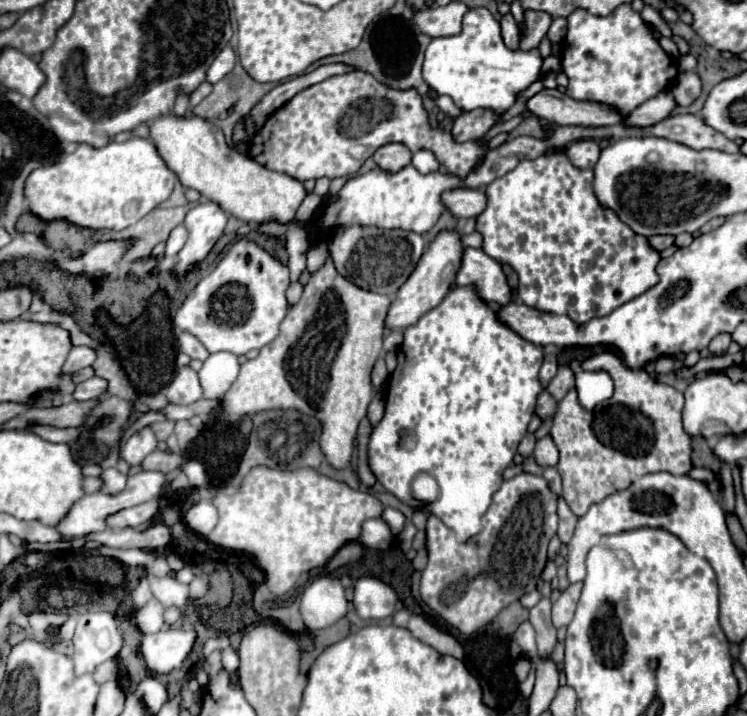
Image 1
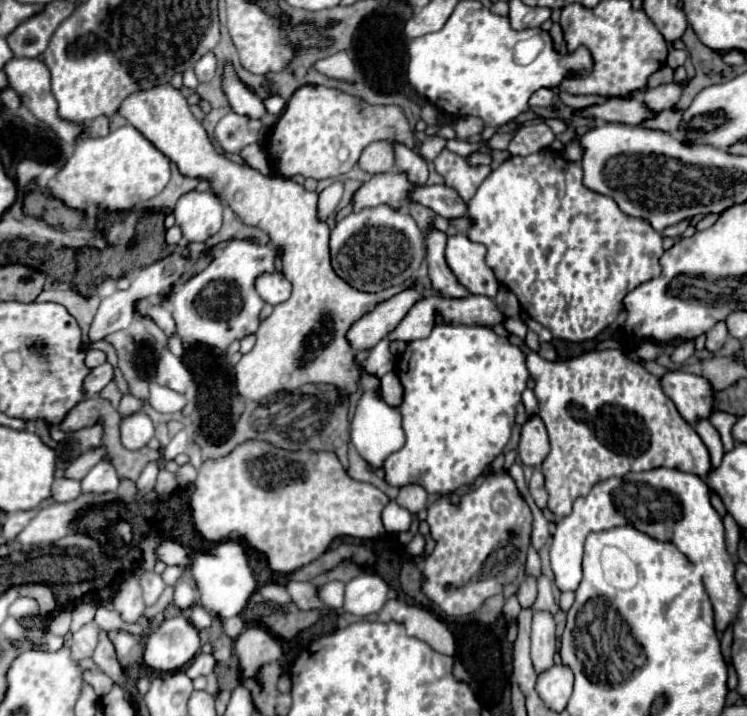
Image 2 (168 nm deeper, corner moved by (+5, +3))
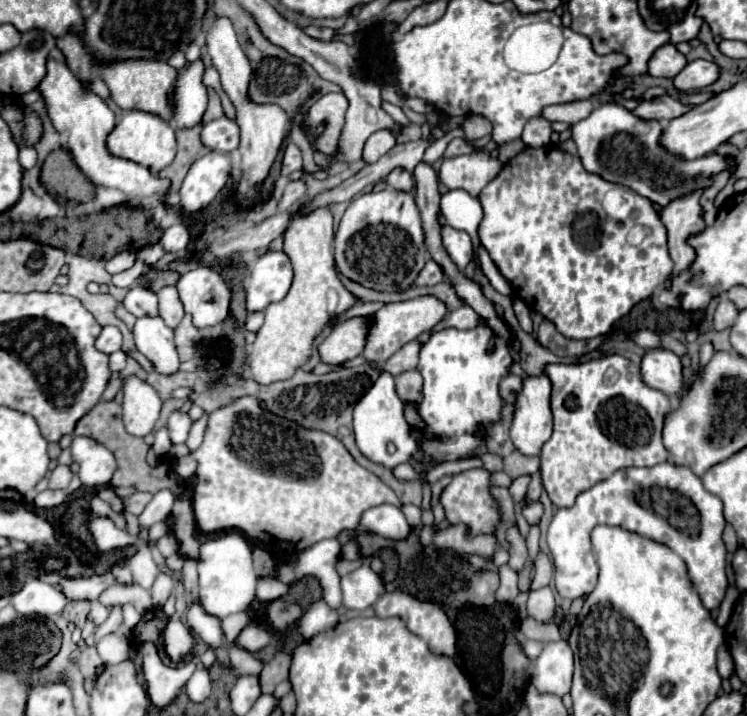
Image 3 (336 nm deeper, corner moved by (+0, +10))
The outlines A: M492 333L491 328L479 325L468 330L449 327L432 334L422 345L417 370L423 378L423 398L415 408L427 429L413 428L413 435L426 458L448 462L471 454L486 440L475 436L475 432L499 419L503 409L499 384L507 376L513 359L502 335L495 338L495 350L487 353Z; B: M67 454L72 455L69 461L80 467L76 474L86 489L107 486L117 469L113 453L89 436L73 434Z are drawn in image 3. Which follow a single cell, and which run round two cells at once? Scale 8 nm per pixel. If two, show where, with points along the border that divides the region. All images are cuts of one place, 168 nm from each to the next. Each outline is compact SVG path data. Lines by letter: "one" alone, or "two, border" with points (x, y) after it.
A: one
B: one

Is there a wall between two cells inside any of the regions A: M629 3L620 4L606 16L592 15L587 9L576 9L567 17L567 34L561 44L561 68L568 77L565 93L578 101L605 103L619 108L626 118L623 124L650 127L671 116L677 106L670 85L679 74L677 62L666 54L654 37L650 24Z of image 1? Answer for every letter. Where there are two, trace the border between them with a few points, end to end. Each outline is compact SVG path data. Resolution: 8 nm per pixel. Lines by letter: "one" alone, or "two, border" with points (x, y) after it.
A: two, border (669, 87), (644, 100), (626, 116)

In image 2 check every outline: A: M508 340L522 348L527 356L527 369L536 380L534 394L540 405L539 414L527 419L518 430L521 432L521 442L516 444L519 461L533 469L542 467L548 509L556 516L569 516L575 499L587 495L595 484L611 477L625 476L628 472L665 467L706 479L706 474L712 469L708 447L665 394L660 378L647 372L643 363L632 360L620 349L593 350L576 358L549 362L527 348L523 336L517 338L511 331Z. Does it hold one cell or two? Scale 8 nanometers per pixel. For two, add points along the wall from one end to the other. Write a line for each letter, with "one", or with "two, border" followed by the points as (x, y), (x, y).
A: two, border (538, 414), (543, 421), (549, 443), (549, 451), (542, 461), (542, 466)

